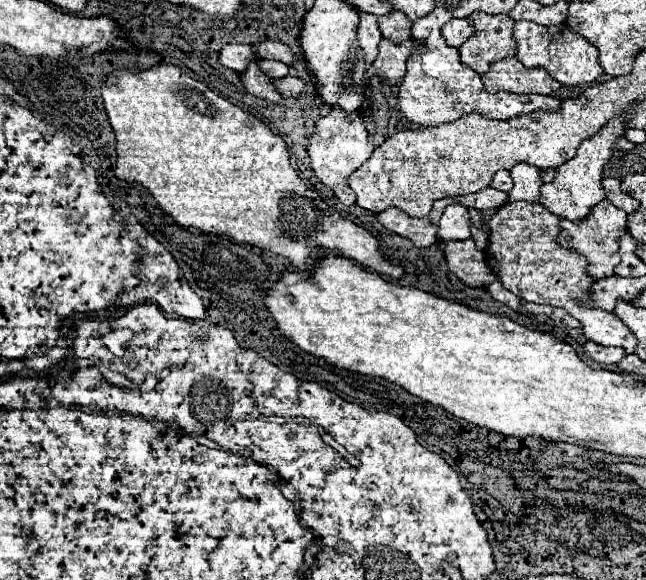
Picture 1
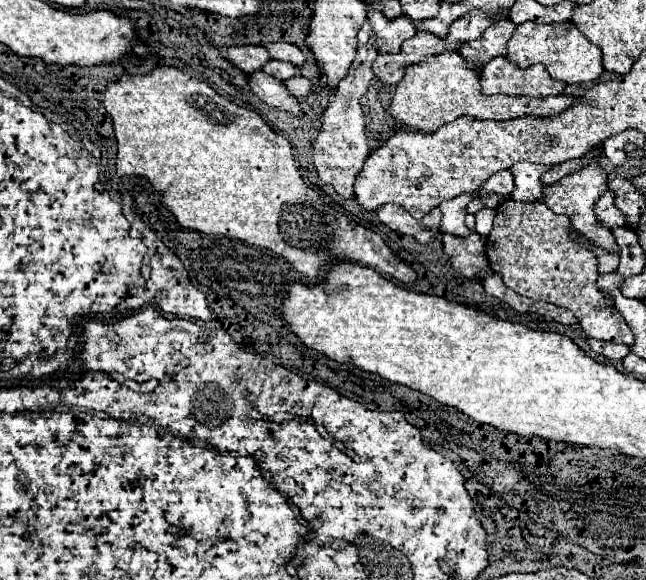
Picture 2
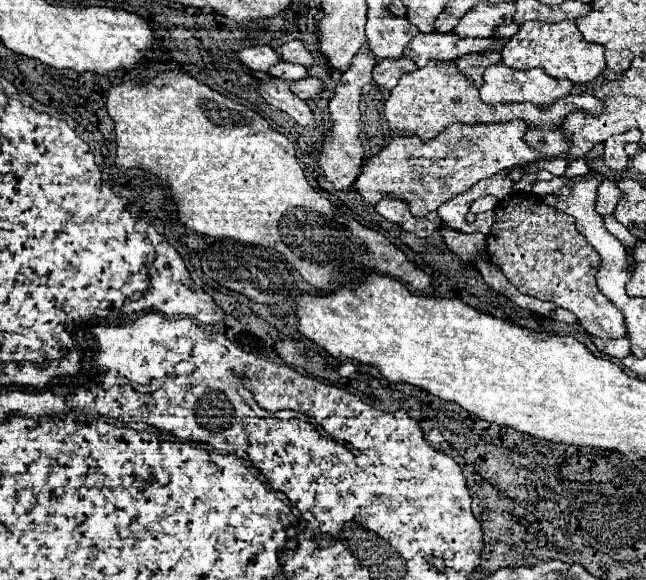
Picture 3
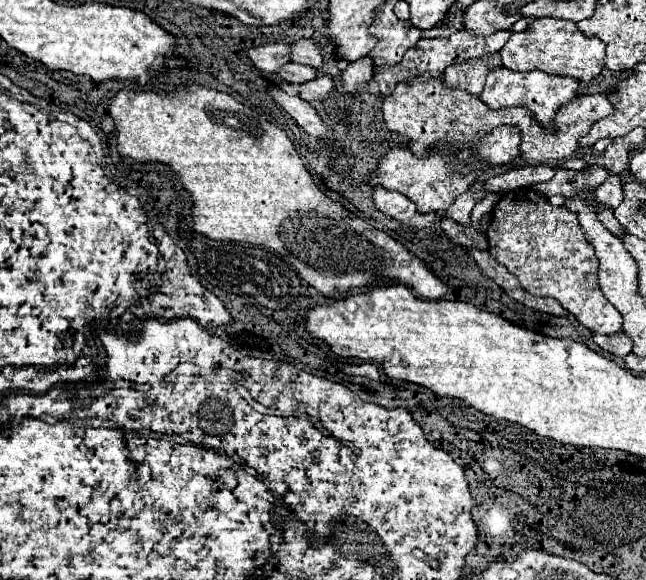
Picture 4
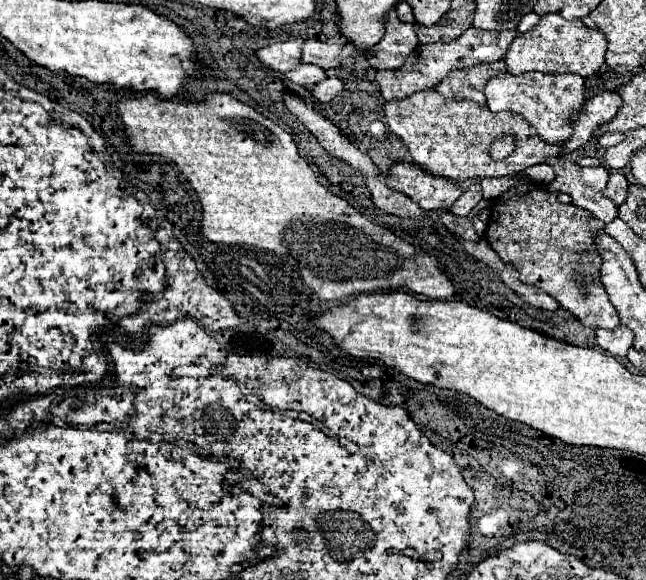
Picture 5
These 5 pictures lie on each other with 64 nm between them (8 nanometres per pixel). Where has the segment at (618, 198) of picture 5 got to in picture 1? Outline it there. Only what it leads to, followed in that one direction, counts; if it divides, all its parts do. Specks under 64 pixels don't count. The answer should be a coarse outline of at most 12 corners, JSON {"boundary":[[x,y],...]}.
{"boundary":[[598,202],[578,222],[562,220],[558,244],[584,254],[588,276],[620,264],[626,212]]}

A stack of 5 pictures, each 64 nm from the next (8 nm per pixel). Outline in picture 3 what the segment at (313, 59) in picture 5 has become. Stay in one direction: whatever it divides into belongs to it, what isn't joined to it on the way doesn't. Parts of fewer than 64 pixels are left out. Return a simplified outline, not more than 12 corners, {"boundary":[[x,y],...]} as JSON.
{"boundary":[[300,40],[274,46],[284,62],[306,68],[314,62]]}

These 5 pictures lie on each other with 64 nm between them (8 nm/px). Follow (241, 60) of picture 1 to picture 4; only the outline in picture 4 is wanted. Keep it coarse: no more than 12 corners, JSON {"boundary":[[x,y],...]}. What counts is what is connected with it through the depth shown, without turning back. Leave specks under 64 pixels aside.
{"boundary":[[264,44],[246,50],[262,72],[290,62],[288,44]]}

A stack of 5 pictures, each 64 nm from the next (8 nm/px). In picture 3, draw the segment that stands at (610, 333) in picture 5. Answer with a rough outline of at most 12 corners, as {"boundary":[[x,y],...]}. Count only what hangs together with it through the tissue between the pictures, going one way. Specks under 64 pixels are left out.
{"boundary":[[594,338],[596,348],[610,358],[630,354],[628,338],[604,340]]}

